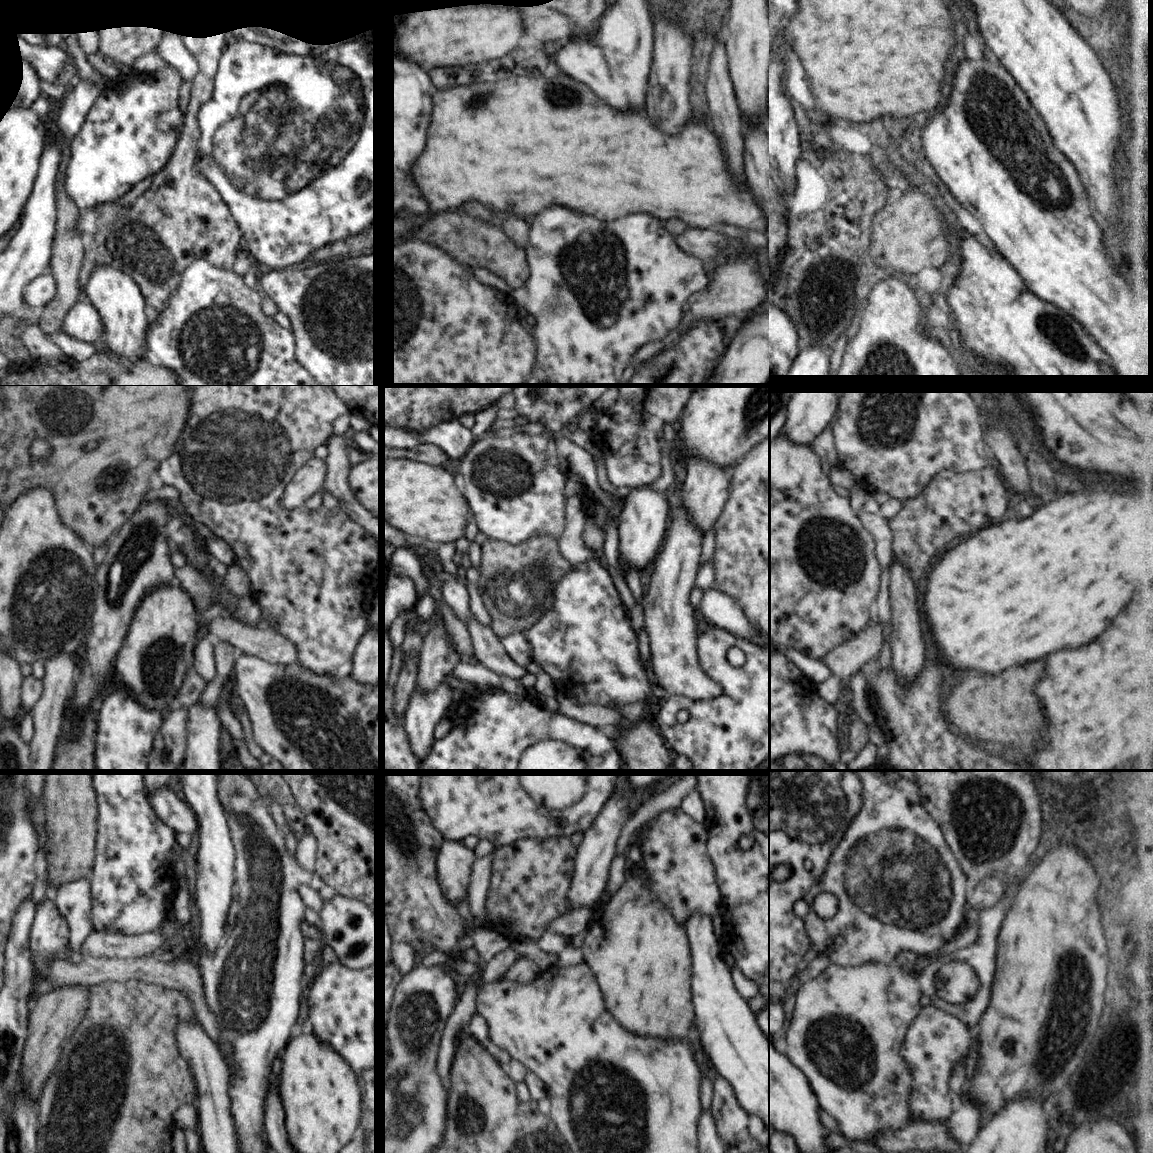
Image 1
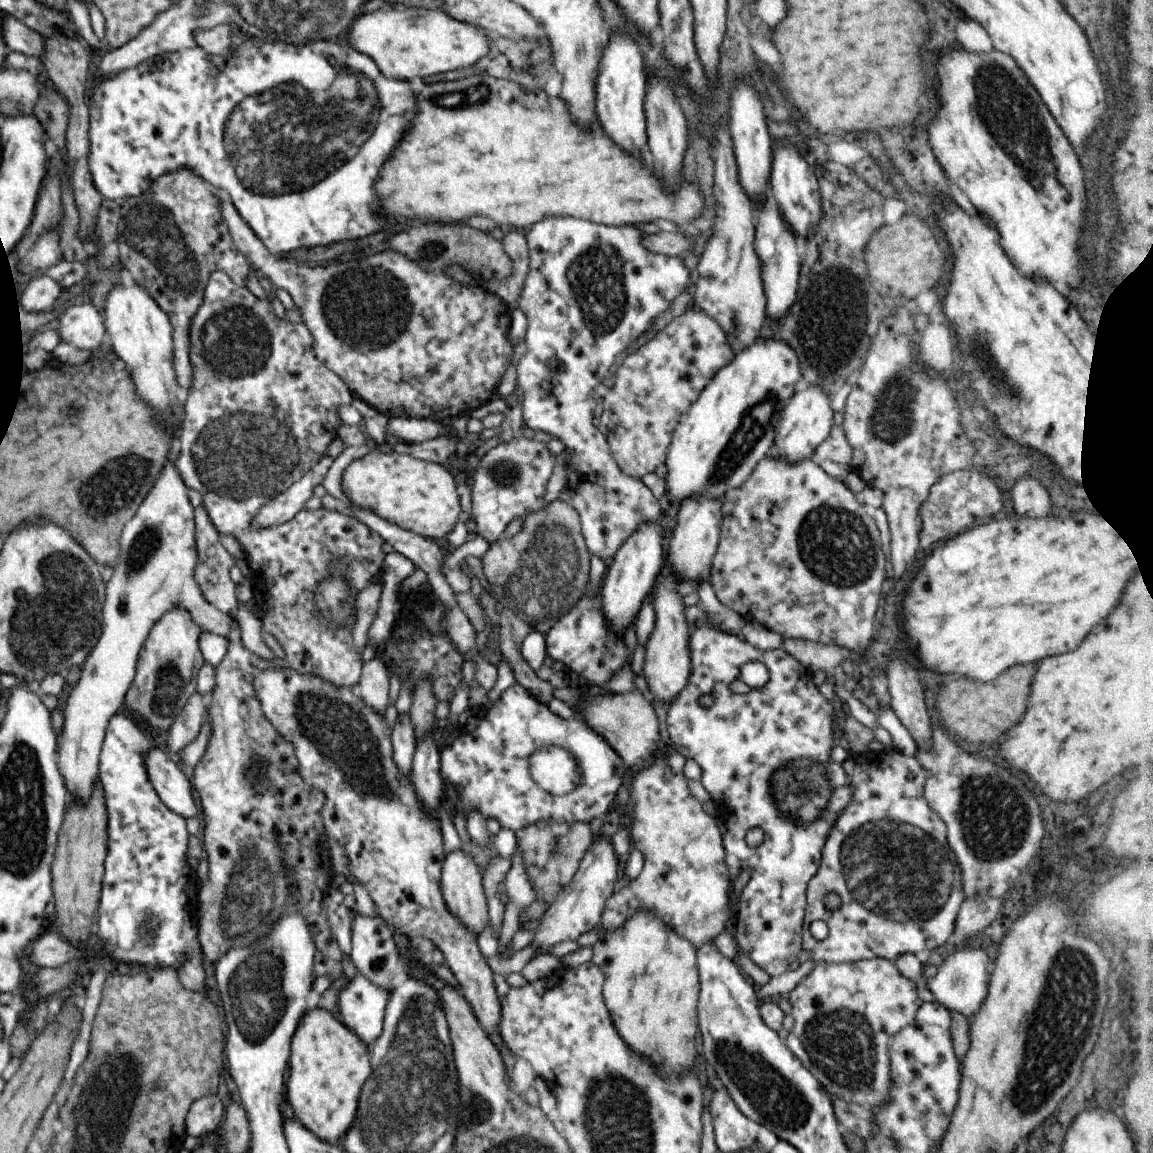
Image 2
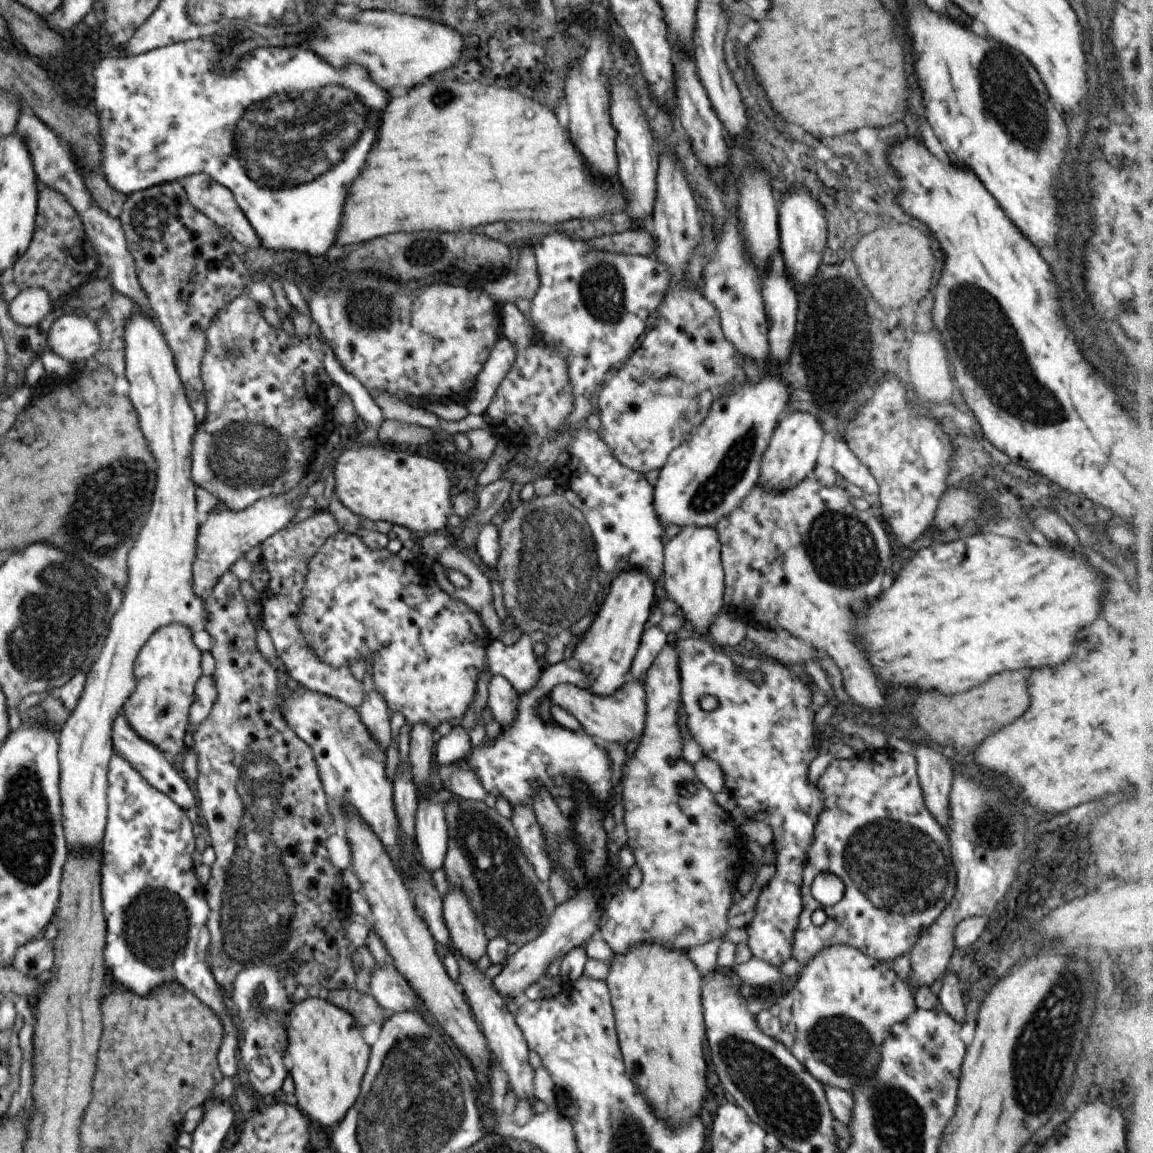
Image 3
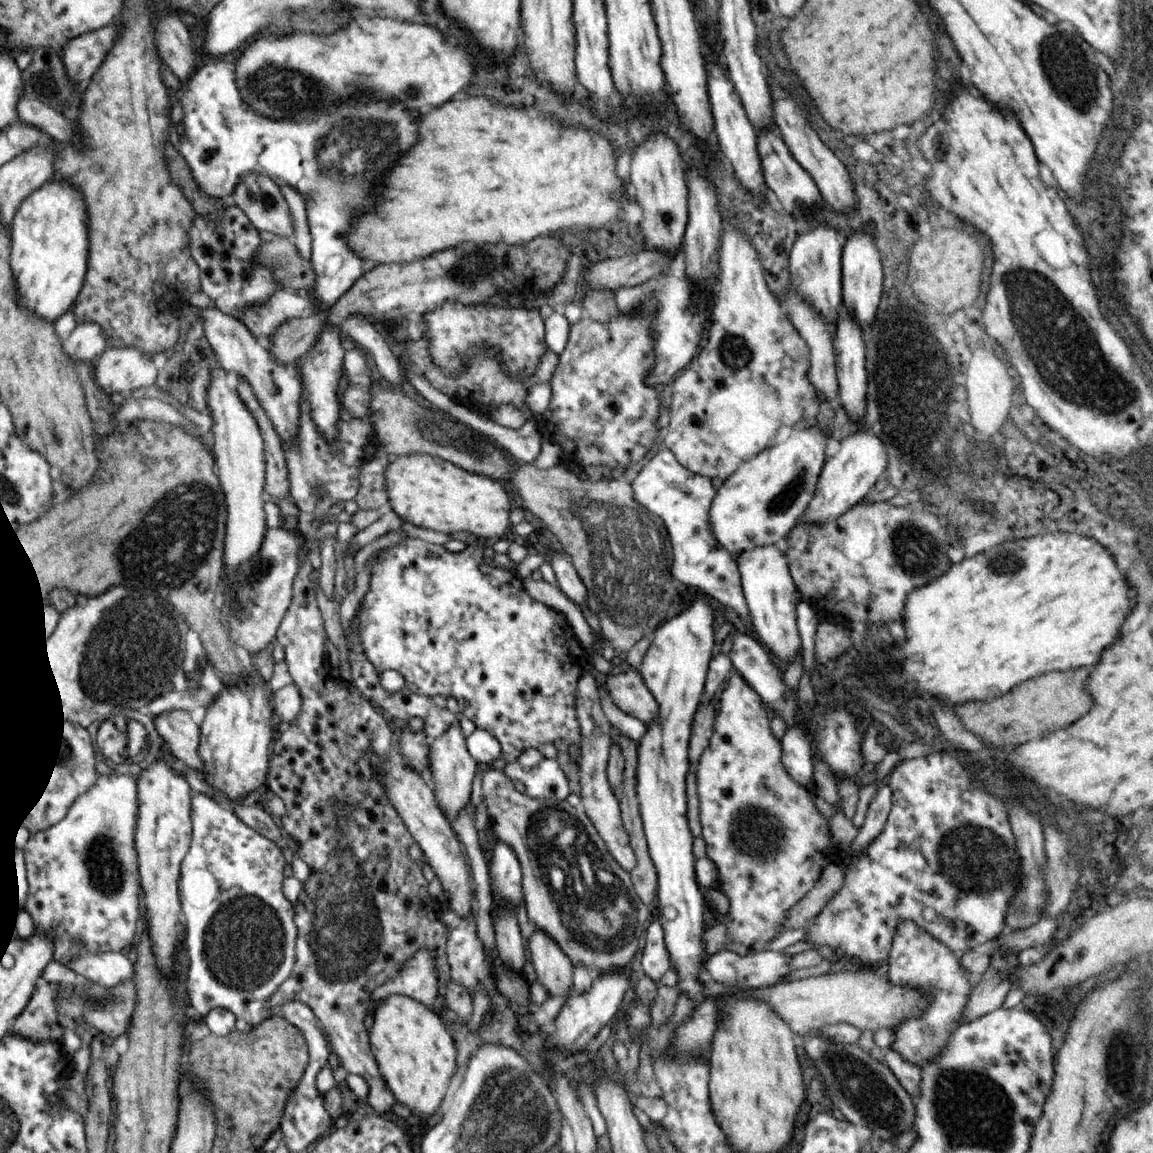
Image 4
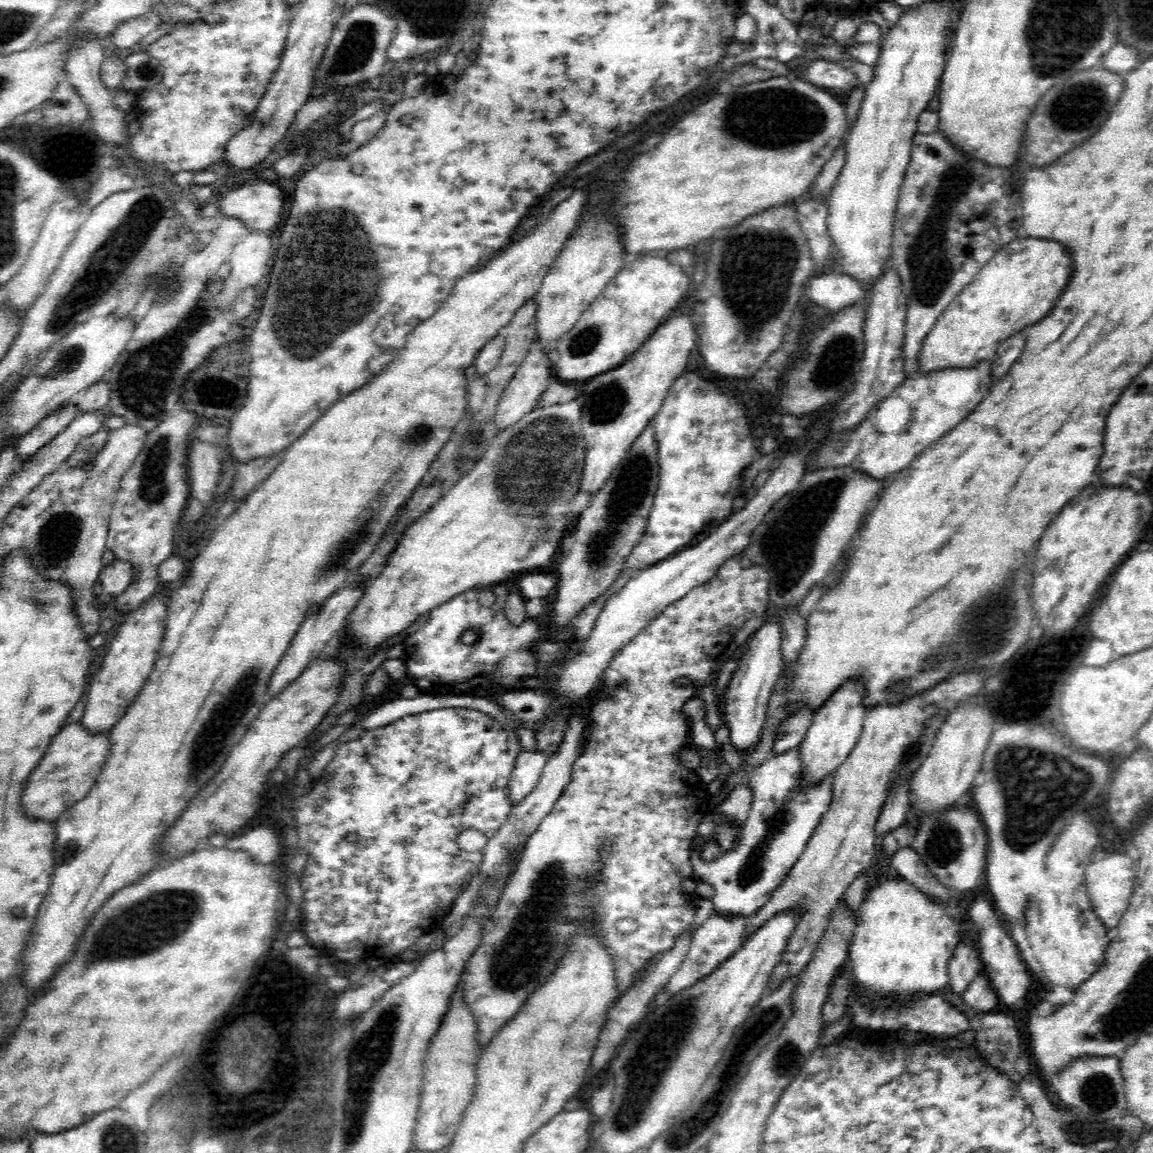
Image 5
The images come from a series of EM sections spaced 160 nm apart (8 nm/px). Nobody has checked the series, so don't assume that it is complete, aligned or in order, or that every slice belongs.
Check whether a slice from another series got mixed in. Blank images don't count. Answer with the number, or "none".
5

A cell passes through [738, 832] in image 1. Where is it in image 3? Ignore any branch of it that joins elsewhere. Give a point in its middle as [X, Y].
[761, 735]

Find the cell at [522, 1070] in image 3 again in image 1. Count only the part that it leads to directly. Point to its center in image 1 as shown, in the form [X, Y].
[336, 739]

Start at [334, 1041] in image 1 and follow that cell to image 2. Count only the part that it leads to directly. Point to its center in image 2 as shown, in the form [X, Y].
[362, 1006]

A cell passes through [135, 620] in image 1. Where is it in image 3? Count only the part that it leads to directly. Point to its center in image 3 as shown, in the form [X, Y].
[168, 667]

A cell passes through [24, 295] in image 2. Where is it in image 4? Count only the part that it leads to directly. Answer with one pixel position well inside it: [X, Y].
[87, 342]

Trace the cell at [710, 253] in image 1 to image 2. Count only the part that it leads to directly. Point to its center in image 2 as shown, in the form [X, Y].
[670, 244]

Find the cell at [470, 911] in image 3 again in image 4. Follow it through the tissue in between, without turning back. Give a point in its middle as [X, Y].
[553, 968]

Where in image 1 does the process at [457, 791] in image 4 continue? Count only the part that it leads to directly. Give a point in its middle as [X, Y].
[369, 660]

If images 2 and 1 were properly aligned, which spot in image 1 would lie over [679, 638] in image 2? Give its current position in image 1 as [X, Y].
[678, 641]

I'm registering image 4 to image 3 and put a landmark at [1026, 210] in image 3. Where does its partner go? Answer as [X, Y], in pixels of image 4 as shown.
[1085, 201]

